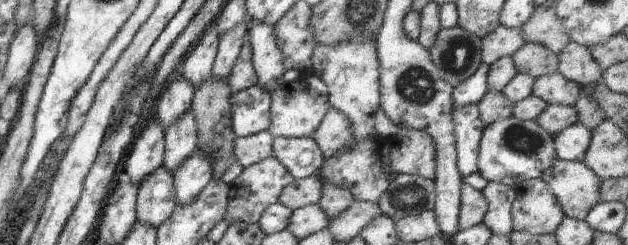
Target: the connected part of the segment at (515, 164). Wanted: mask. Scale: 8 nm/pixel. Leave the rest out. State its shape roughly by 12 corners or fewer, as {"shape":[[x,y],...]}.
{"shape":[[515,116],[485,127],[478,173],[513,188],[558,159],[555,136]]}

